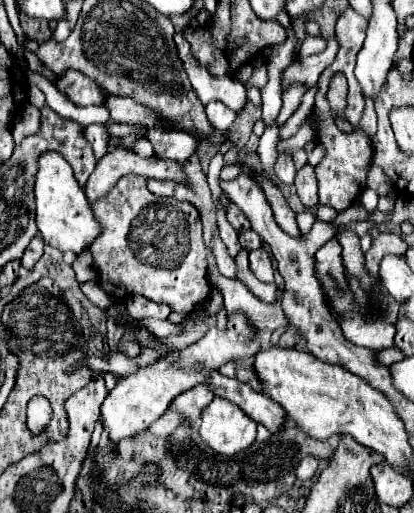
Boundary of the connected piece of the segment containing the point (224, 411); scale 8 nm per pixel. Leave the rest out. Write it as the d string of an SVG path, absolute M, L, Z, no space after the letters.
M214 397L202 411L200 437L216 453L234 455L252 445L256 439L256 423L238 405Z

